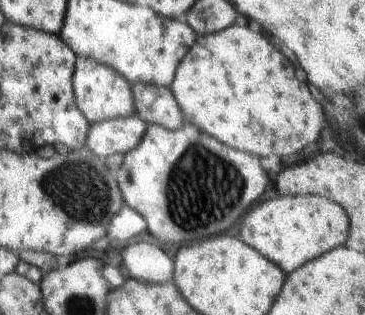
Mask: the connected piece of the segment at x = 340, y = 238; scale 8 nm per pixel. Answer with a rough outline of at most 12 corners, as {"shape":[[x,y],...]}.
{"shape":[[319,195],[253,205],[241,240],[285,274],[345,245],[349,220]]}

